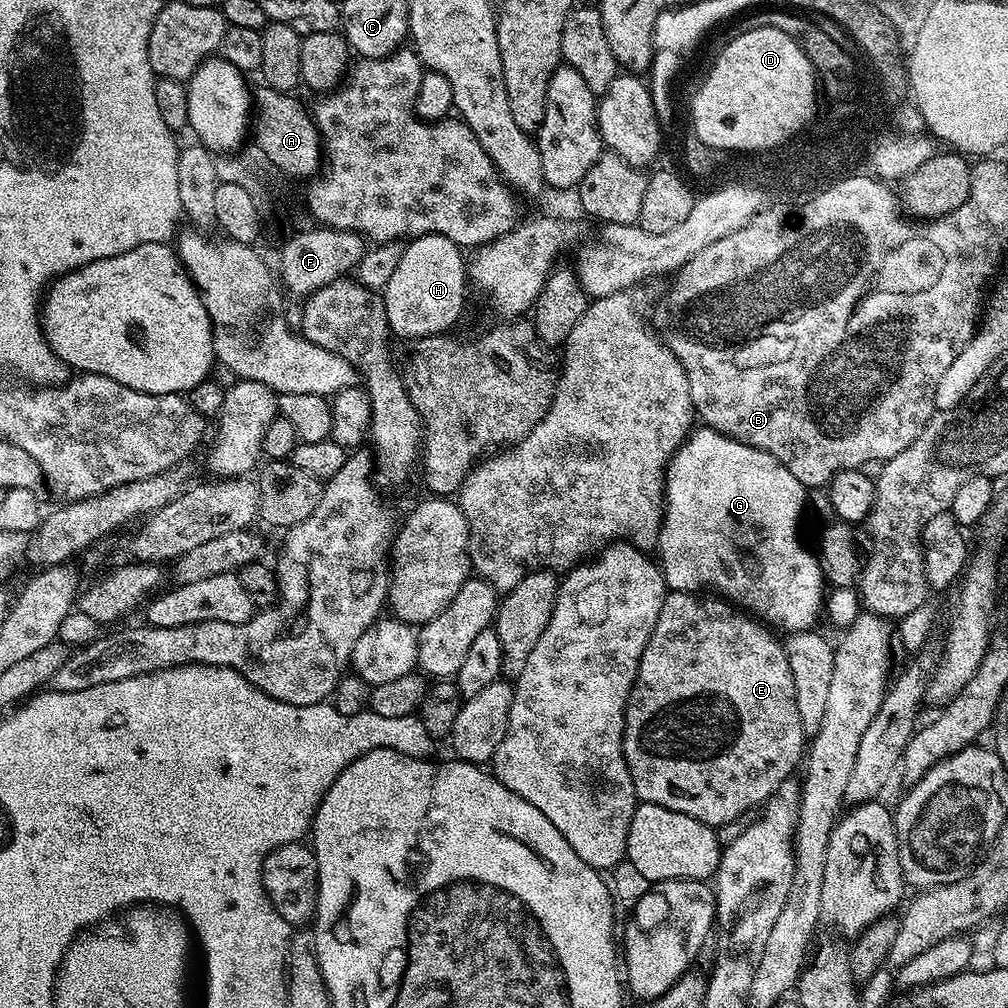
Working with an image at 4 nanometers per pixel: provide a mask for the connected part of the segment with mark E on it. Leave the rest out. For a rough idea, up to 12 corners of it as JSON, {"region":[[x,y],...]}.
{"region":[[669,591],[624,711],[637,801],[719,826],[806,756],[777,633]]}

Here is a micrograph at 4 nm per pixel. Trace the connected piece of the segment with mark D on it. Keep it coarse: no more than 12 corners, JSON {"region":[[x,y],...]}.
{"region":[[780,32],[729,39],[692,100],[725,154],[788,136],[812,72]]}

